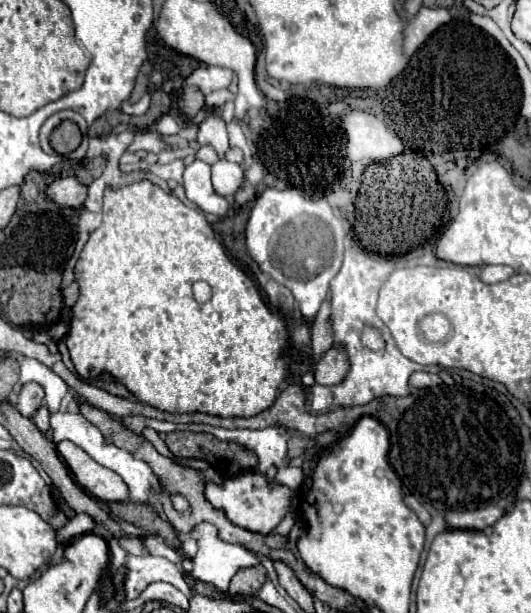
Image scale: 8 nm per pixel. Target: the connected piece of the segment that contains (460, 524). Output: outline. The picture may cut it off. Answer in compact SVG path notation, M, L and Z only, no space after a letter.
M484 507L484 509L476 509L476 511L448 511L444 515L444 521L450 529L484 531L484 529L492 527L502 515L504 515L504 511L498 507Z

